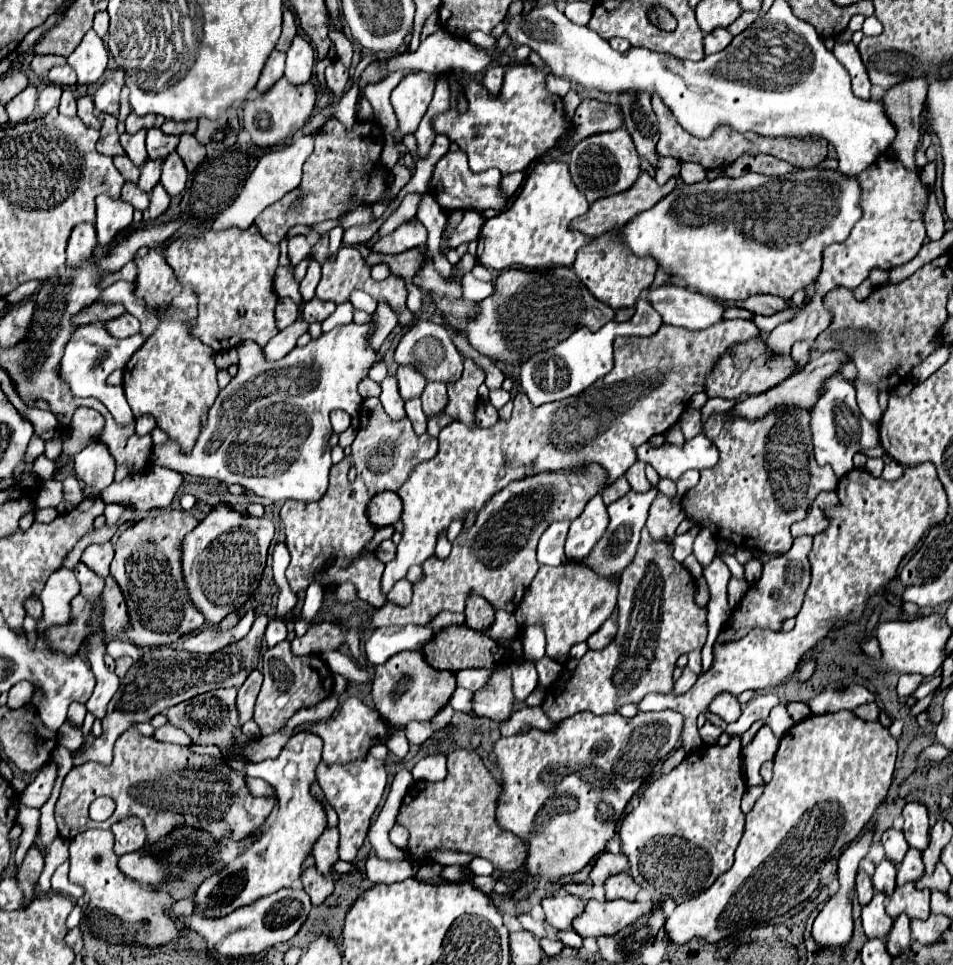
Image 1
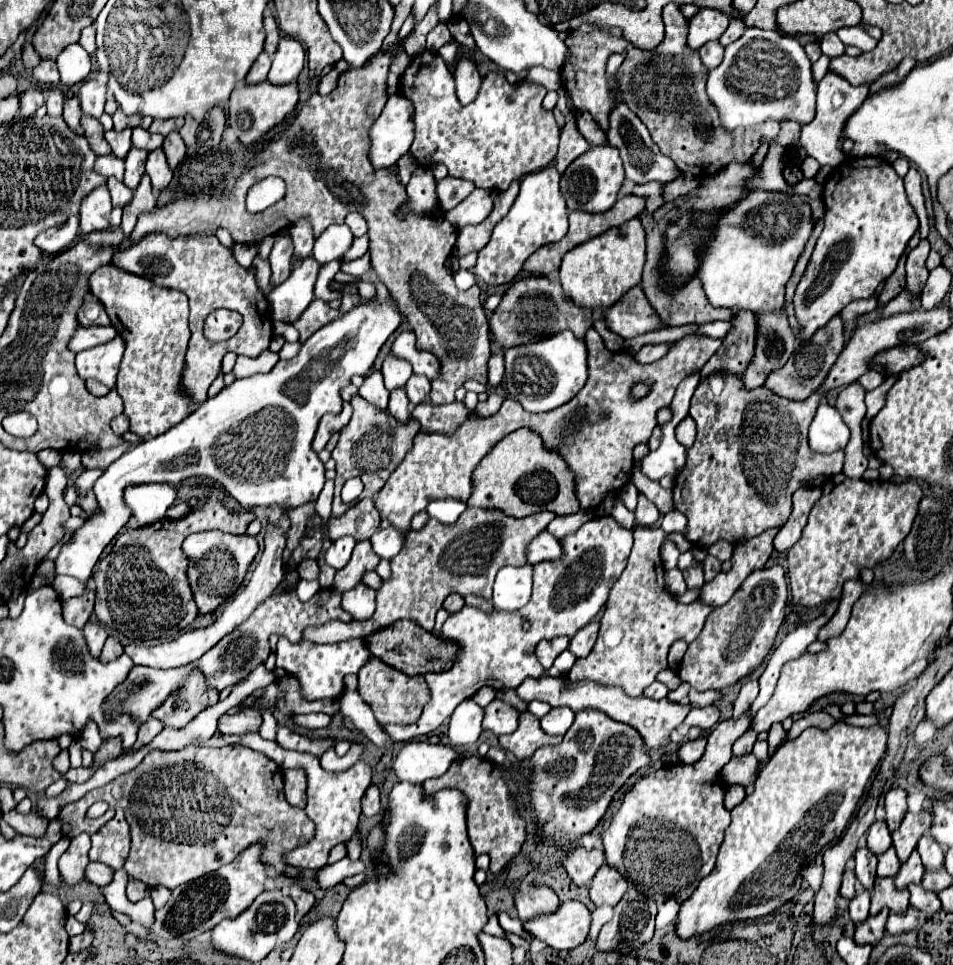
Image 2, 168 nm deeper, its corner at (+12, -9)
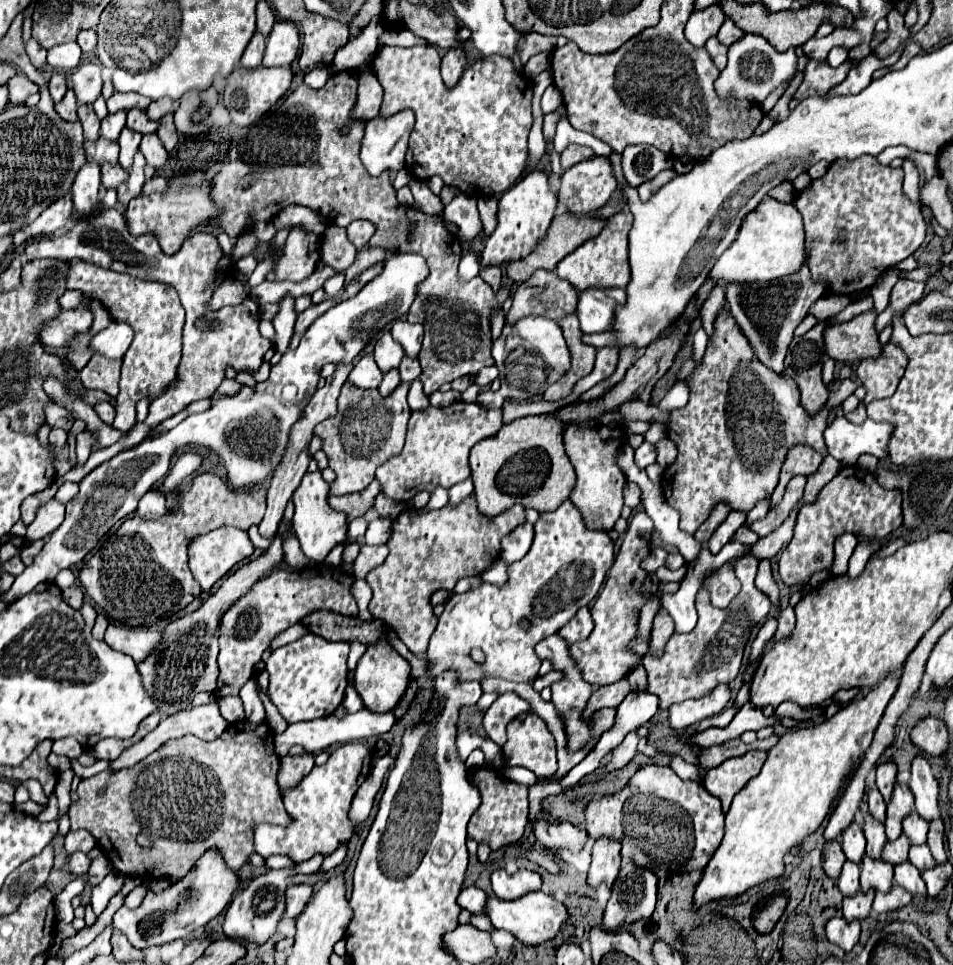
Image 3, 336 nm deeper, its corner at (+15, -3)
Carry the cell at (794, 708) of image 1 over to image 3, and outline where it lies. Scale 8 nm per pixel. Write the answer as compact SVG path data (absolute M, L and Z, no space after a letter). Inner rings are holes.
M749 752L745 756L729 758L721 766L711 768L703 780L703 786L709 794L721 800L721 808L727 814L733 796L747 786L751 778L761 772L761 766L767 758L767 752Z

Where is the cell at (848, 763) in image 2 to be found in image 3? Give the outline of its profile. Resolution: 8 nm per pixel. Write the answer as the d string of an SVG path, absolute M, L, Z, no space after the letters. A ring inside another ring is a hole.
M901 668L889 672L869 694L847 702L833 718L821 722L819 726L789 730L787 734L781 736L781 740L769 750L763 770L733 798L731 808L725 816L723 842L717 848L715 856L709 860L701 882L697 884L695 906L703 906L711 900L725 898L725 896L739 896L747 888L783 874L783 856L795 844L801 844L805 836L809 836L821 826L825 816L831 812L835 798L841 794L841 788L853 774L855 764L861 760L859 750L869 748L875 728L879 726L881 716L899 686L899 678L901 678Z

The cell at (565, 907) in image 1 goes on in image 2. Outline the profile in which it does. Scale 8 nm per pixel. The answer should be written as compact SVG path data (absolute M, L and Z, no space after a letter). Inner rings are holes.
M528 886L514 896L518 918L524 922L528 916L544 916L560 908L558 896L546 886Z

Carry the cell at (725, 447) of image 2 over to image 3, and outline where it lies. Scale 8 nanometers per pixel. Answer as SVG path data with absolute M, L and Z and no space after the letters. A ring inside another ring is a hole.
M729 310L717 314L703 360L683 362L675 380L687 382L691 392L689 402L681 410L671 410L665 424L667 438L677 446L677 458L665 468L661 488L665 500L681 514L679 528L689 534L695 534L717 502L749 512L757 500L769 496L793 444L807 444L827 456L823 430L829 408L839 406L861 386L857 378L833 382L829 402L811 418L799 402L799 388L793 378L775 374L757 360L753 346L749 346Z

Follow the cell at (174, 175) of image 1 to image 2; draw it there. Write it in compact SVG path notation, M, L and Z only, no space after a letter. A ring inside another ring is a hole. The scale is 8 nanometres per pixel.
M158 148L154 152L148 154L148 160L146 160L146 174L152 178L152 186L154 190L164 190L168 188L168 184L172 182L172 170L166 162L166 156L164 156L164 150Z

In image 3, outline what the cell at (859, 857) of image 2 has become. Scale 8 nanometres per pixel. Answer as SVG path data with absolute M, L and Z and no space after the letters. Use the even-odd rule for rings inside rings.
M853 822L849 828L845 828L841 832L841 848L843 848L843 854L847 856L847 860L851 860L851 862L859 864L861 858L865 856L865 836L857 822Z

